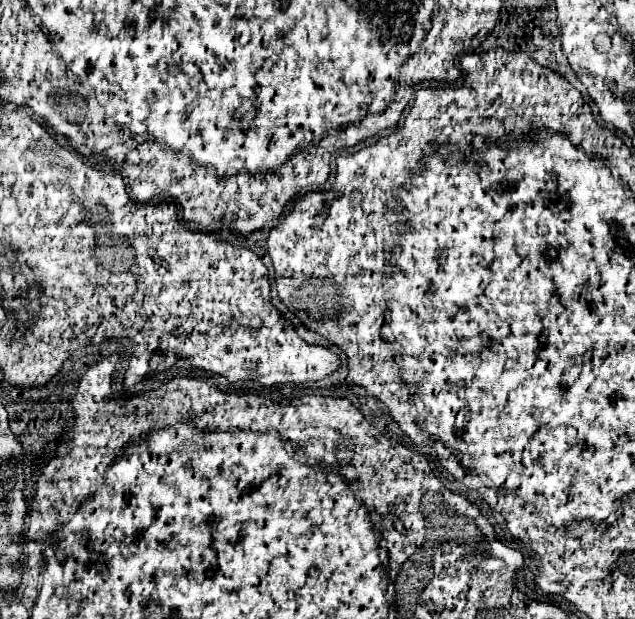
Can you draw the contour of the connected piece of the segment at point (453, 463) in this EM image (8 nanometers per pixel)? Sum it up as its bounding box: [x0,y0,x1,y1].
[439,456,466,480]

